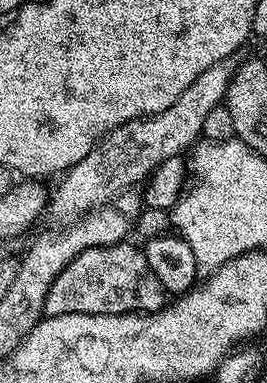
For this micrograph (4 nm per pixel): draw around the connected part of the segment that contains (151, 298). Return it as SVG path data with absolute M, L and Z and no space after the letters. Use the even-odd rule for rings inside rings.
M126 241L79 253L79 257L55 277L45 298L45 315L135 315L159 311L166 306L167 292L151 265L147 265L144 250L131 244Z

